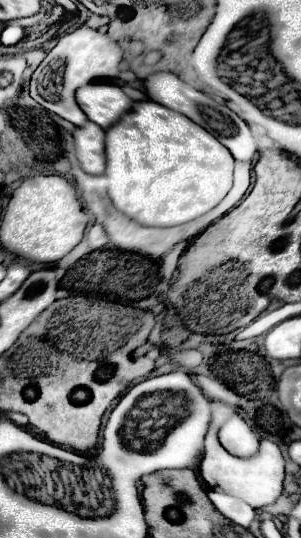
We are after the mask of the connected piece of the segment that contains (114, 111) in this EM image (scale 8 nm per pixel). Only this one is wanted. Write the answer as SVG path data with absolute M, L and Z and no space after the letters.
M94 82L82 86L76 92L76 100L84 114L104 130L114 126L122 114L130 112L134 104L134 100L126 96L118 84L108 82Z

